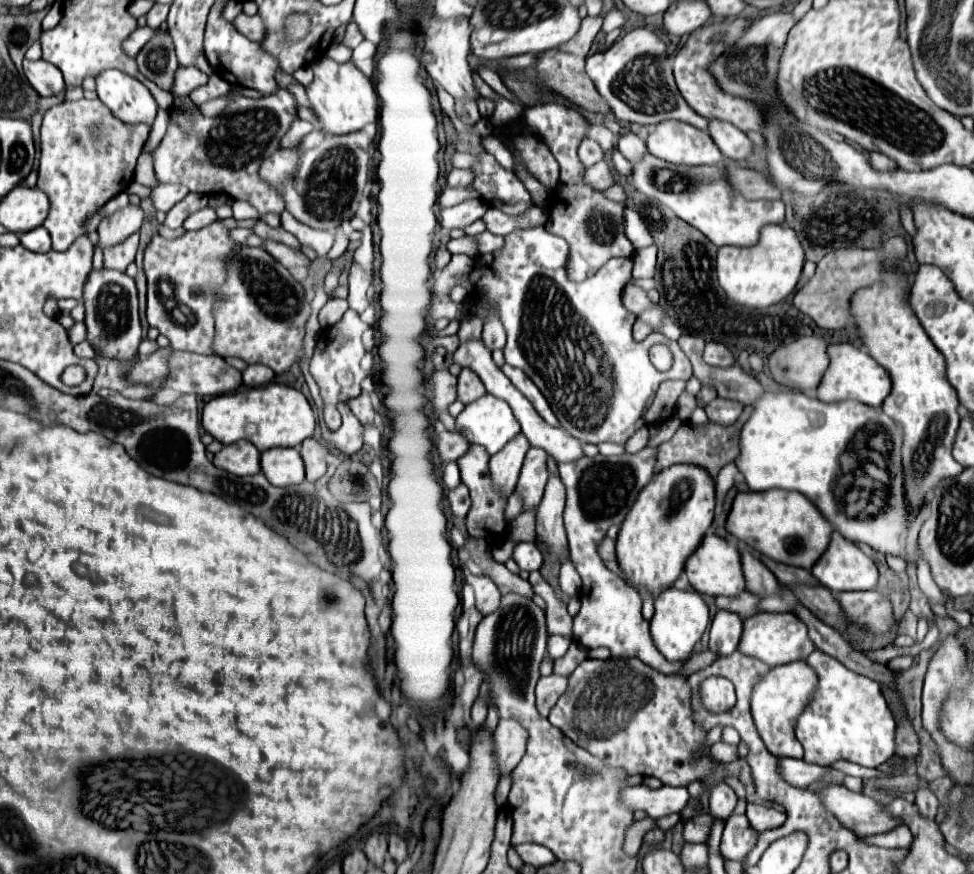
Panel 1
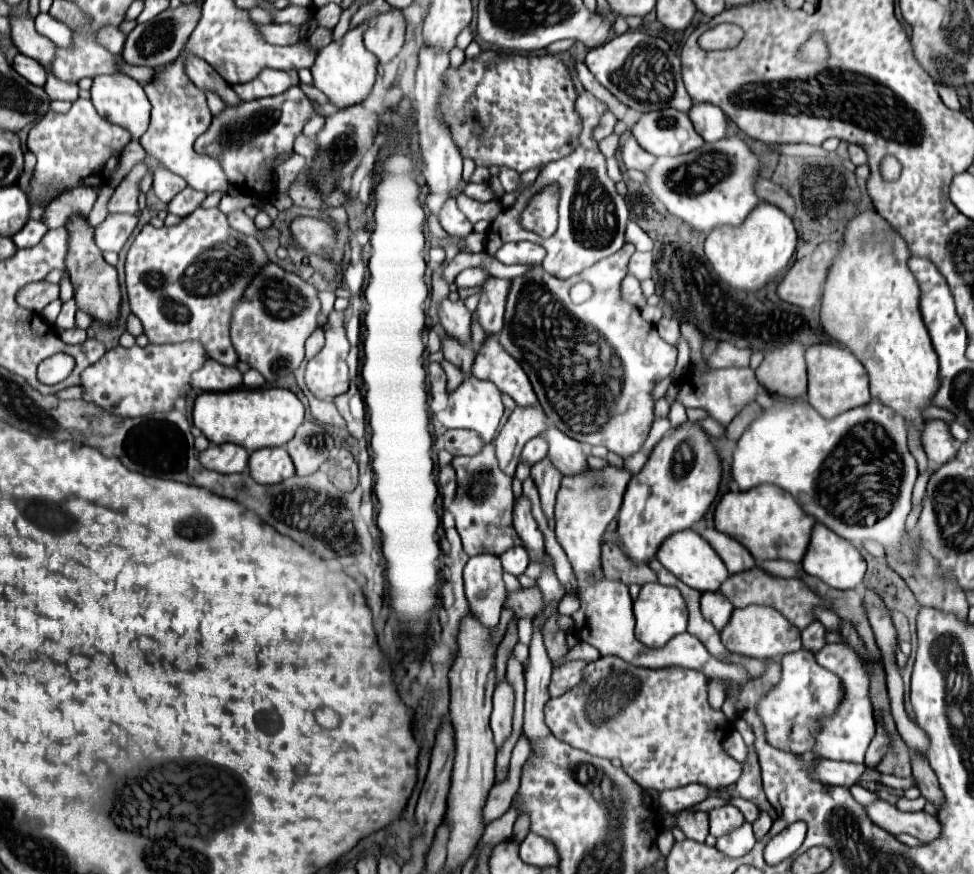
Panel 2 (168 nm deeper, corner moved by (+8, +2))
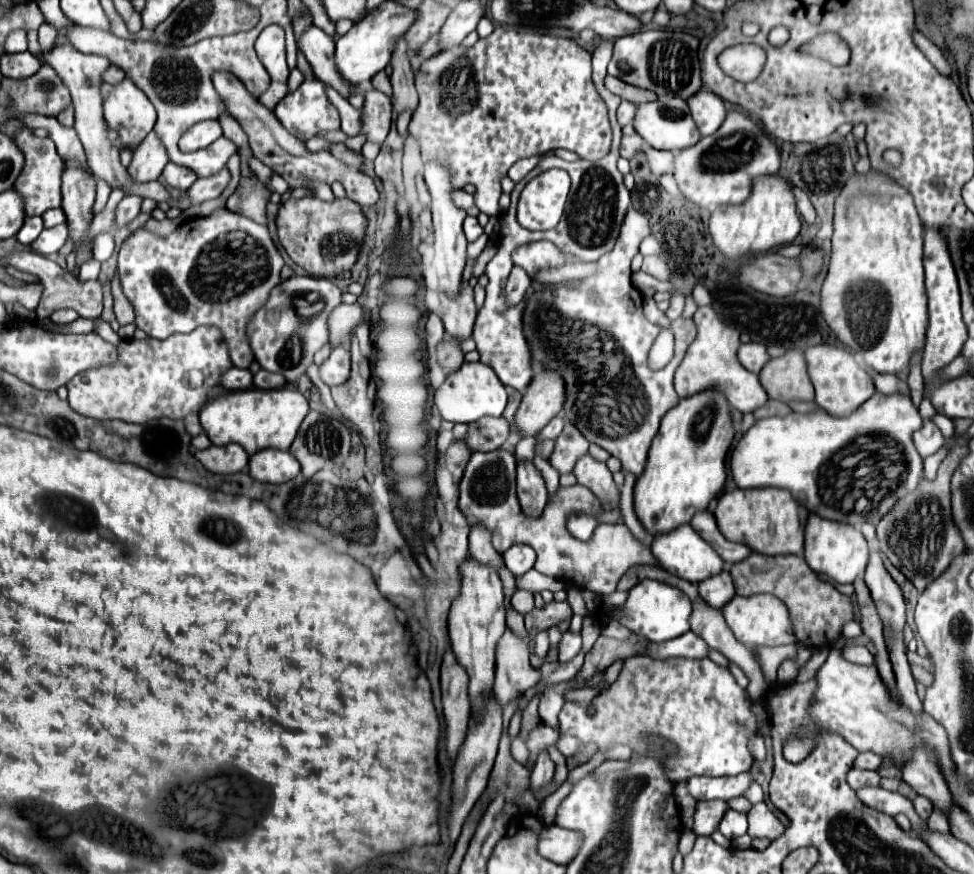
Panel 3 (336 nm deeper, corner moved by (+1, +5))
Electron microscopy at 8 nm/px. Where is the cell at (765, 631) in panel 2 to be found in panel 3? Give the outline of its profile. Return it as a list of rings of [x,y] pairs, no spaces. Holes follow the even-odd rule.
[[[755,595],[755,597],[735,597],[723,609],[725,623],[733,631],[735,639],[747,647],[777,647],[777,645],[795,645],[797,637],[793,633],[791,617],[787,607],[775,595]]]

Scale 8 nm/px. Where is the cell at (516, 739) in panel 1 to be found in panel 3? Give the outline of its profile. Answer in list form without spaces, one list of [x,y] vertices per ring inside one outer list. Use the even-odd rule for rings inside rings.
[[[511,629],[499,641],[499,659],[495,659],[495,665],[495,699],[501,707],[515,701],[539,681],[539,673],[529,663],[529,651],[523,639],[513,635]]]

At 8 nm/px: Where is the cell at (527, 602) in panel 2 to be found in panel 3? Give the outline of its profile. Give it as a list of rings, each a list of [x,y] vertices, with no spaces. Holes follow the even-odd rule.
[[[551,601],[551,603],[545,603],[541,609],[535,607],[533,611],[525,613],[525,627],[529,631],[529,637],[533,637],[535,633],[539,631],[545,631],[549,627],[553,627],[555,623],[571,617],[571,607],[569,603],[559,603],[559,601]]]

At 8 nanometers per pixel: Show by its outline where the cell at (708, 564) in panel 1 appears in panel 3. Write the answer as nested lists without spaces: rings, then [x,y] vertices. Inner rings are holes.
[[[683,525],[679,527],[679,531],[671,531],[671,535],[659,535],[659,539],[653,539],[651,543],[651,551],[659,559],[665,571],[671,571],[673,575],[695,585],[709,577],[719,575],[725,569],[725,561],[717,555],[717,551],[707,541],[701,539],[701,535],[691,525]]]

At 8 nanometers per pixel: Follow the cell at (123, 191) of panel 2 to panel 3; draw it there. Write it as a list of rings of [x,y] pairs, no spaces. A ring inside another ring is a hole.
[[[151,131],[141,141],[141,145],[133,151],[133,161],[127,167],[127,171],[135,183],[147,183],[147,181],[159,179],[159,175],[167,163],[169,163],[167,151],[159,143],[157,135]]]

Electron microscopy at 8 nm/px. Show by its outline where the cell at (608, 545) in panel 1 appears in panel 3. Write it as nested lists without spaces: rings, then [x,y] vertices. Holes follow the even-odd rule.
[[[633,565],[631,569],[627,569],[627,573],[619,579],[617,583],[617,589],[619,591],[629,591],[631,587],[635,587],[639,581],[643,579],[655,579],[655,581],[661,581],[661,583],[667,583],[671,587],[677,587],[681,589],[683,593],[689,595],[689,599],[695,599],[697,597],[697,587],[687,583],[685,579],[679,579],[671,573],[667,573],[665,569],[661,567],[649,567],[649,565]]]

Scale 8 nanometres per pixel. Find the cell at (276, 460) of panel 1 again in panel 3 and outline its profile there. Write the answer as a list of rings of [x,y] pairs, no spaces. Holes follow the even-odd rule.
[[[263,449],[249,459],[249,475],[261,483],[285,483],[299,473],[299,461],[289,451]]]

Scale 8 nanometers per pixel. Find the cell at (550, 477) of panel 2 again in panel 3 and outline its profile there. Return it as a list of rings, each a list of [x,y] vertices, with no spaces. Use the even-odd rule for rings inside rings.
[[[567,423],[563,429],[563,435],[559,435],[559,439],[555,441],[555,449],[549,457],[549,463],[561,473],[571,473],[575,459],[579,459],[579,455],[583,455],[583,451],[589,449],[589,441],[571,425]]]

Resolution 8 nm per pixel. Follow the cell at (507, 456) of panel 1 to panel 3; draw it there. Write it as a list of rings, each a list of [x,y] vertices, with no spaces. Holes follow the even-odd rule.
[[[537,371],[531,387],[515,413],[515,429],[521,437],[535,437],[563,407],[563,383],[547,371]]]

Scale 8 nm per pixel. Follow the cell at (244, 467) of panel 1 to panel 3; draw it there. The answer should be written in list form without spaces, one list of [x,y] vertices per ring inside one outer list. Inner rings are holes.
[[[229,443],[229,445],[211,445],[209,449],[197,451],[195,457],[203,463],[205,469],[213,473],[239,473],[247,467],[249,455],[239,443]]]

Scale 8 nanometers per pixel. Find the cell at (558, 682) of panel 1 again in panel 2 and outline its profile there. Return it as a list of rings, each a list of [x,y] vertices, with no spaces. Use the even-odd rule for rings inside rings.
[[[576,660],[576,662],[566,662],[560,668],[552,672],[552,682],[550,682],[550,696],[562,696],[574,686],[582,682],[582,670],[588,662],[586,660]]]

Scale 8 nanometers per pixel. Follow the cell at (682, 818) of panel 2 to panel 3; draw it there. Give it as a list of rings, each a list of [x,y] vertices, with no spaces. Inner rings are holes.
[[[699,801],[695,807],[695,815],[693,815],[693,831],[695,835],[711,835],[723,813],[727,811],[727,803],[725,801]]]

